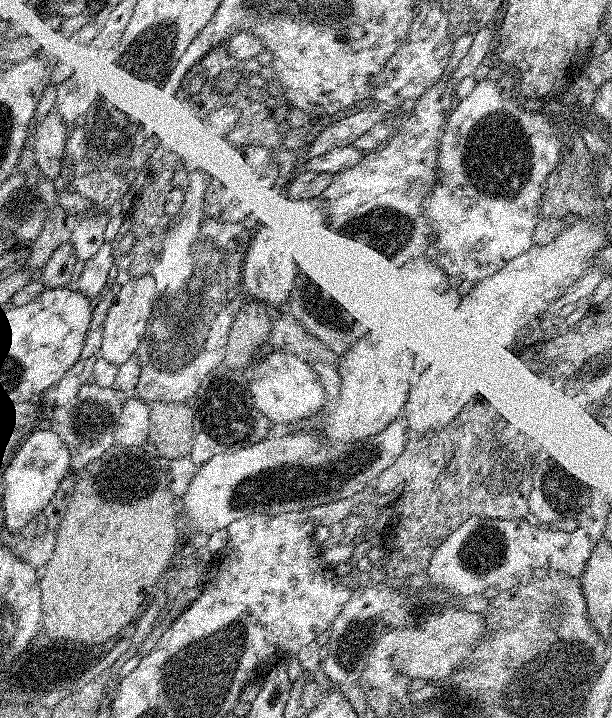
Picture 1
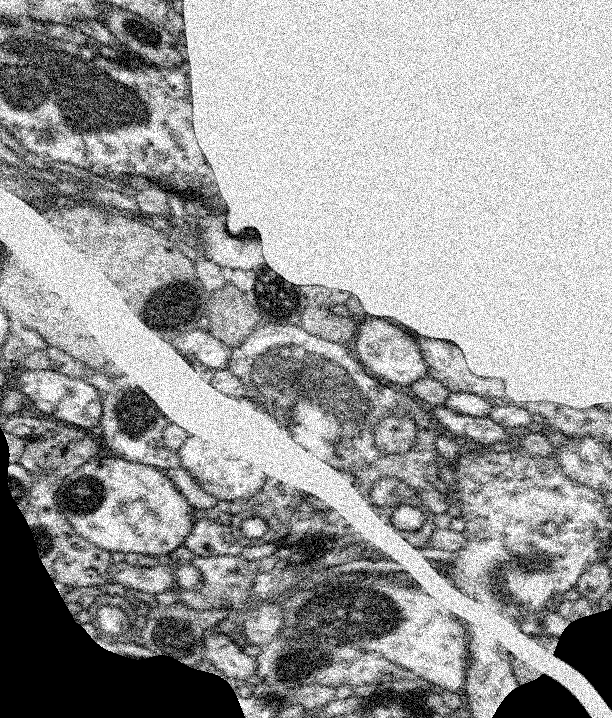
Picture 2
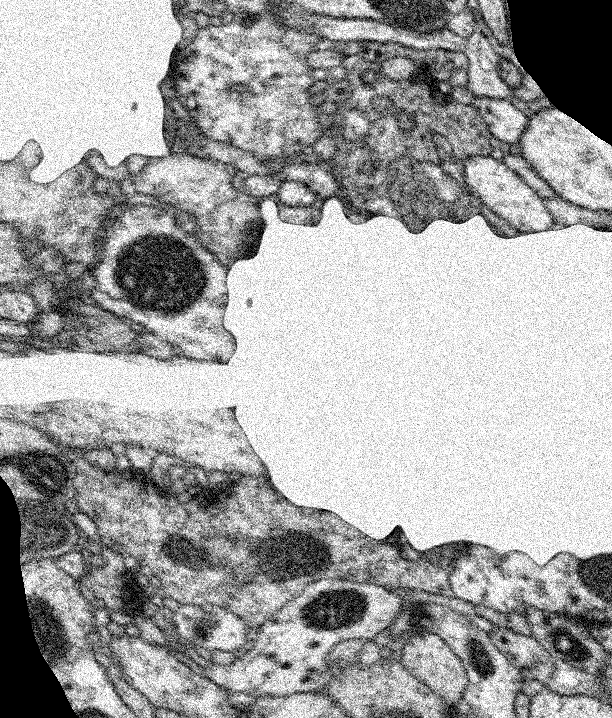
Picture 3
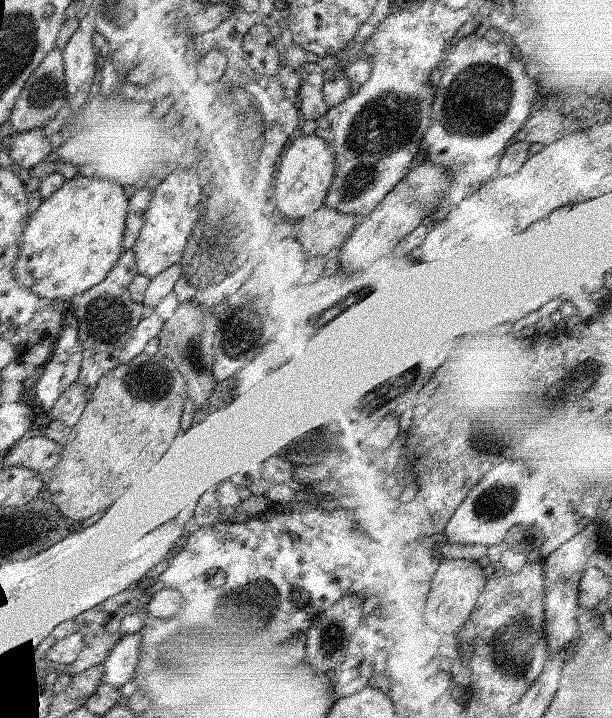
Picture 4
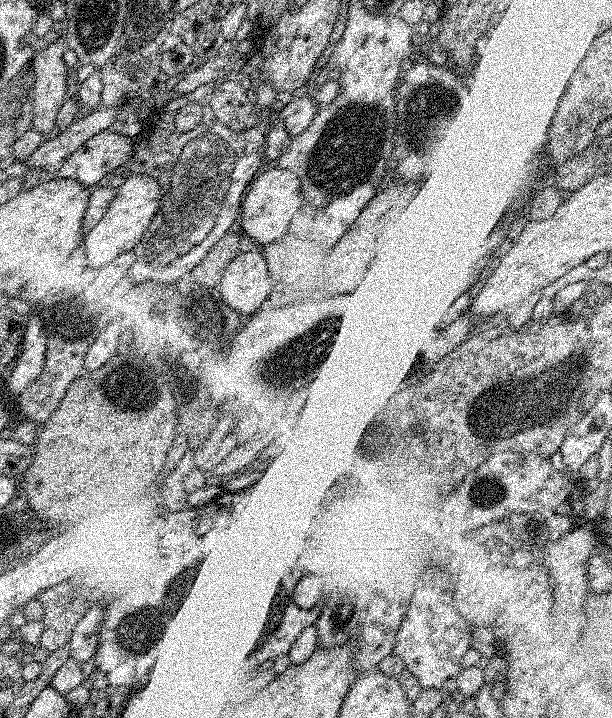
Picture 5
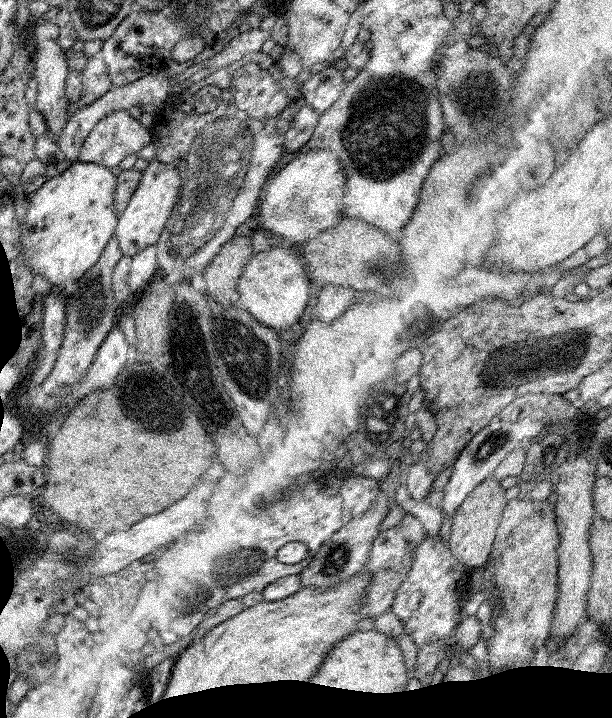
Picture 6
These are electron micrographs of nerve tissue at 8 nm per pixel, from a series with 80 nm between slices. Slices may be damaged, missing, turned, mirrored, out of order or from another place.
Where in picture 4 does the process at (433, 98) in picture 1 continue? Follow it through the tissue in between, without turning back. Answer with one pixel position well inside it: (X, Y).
(375, 136)

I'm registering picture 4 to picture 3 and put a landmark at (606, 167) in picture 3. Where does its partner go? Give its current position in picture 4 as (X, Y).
(57, 256)

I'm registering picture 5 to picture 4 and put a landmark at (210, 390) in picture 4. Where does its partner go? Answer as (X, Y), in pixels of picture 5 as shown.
(204, 409)

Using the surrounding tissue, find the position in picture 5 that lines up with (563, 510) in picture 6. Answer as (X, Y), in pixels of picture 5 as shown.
(555, 581)

